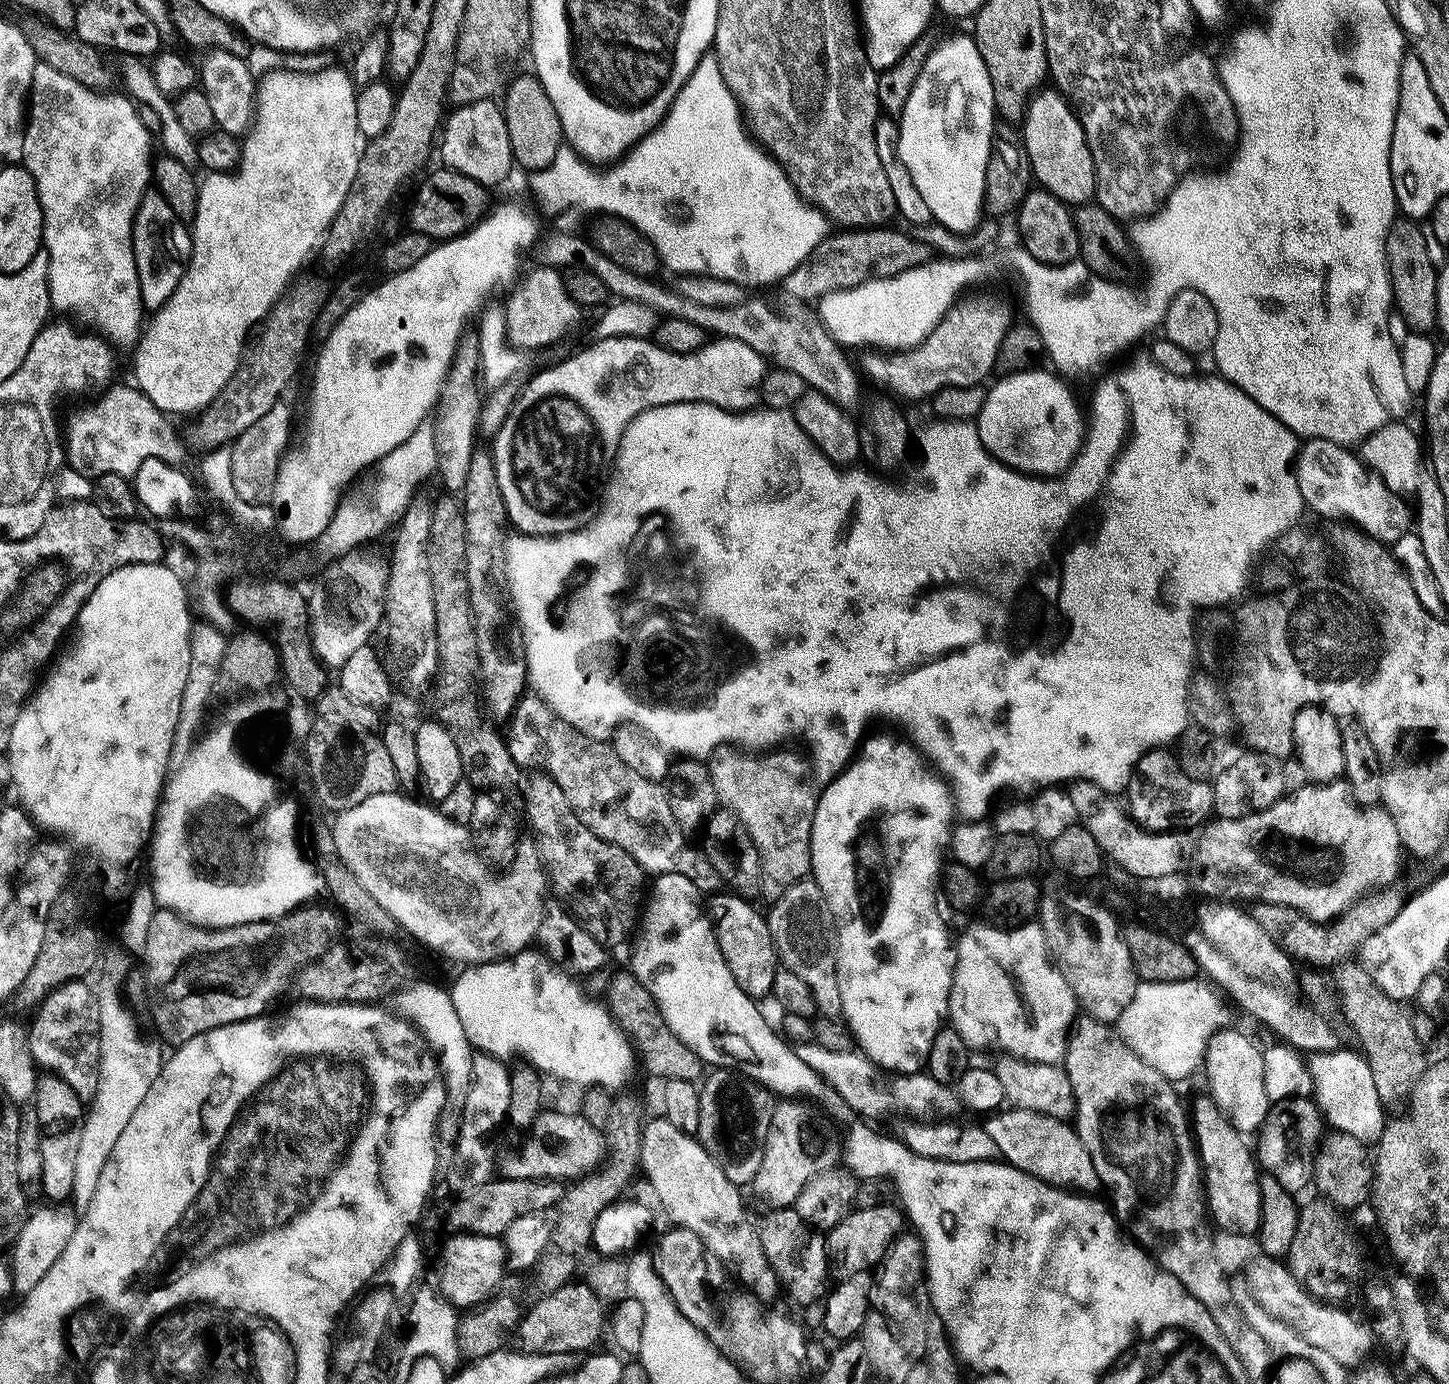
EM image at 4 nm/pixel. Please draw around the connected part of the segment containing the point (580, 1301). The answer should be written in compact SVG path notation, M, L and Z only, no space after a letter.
M591 1283L567 1284L562 1290L549 1292L530 1312L523 1317L518 1331L523 1351L529 1354L547 1354L559 1356L573 1354L572 1352L587 1353L603 1336L606 1336L606 1312L601 1293L594 1290Z

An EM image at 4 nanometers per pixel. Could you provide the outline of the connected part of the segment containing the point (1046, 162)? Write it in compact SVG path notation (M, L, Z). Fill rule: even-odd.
M1041 90L1028 101L1028 110L1024 114L1024 140L1022 147L1035 183L1054 198L1071 206L1073 209L1082 208L1091 204L1096 198L1096 171L1094 170L1094 154L1090 154L1090 146L1086 138L1086 130L1082 126L1076 109L1069 104L1068 99L1059 90Z

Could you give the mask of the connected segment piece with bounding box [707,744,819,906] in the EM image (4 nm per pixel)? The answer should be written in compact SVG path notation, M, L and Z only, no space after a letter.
M723 744L715 748L707 763L719 805L739 820L759 852L760 864L763 866L761 899L767 900L770 906L780 901L793 885L805 881L811 875L812 826L819 804L817 791L808 784L809 761L794 752L784 751L788 750L763 755L766 757L760 761L759 757L741 754L733 745Z

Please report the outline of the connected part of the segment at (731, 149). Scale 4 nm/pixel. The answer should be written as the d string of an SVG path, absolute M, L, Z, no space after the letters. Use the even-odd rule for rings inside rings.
M712 54L694 70L672 103L668 117L623 160L601 170L566 146L558 150L554 166L531 173L528 180L546 215L560 216L576 210L580 220L598 216L624 221L654 245L665 269L681 277L713 276L749 289L779 285L807 264L816 248L830 236L828 217L800 199L784 169L753 140L740 103L726 86L720 63Z

